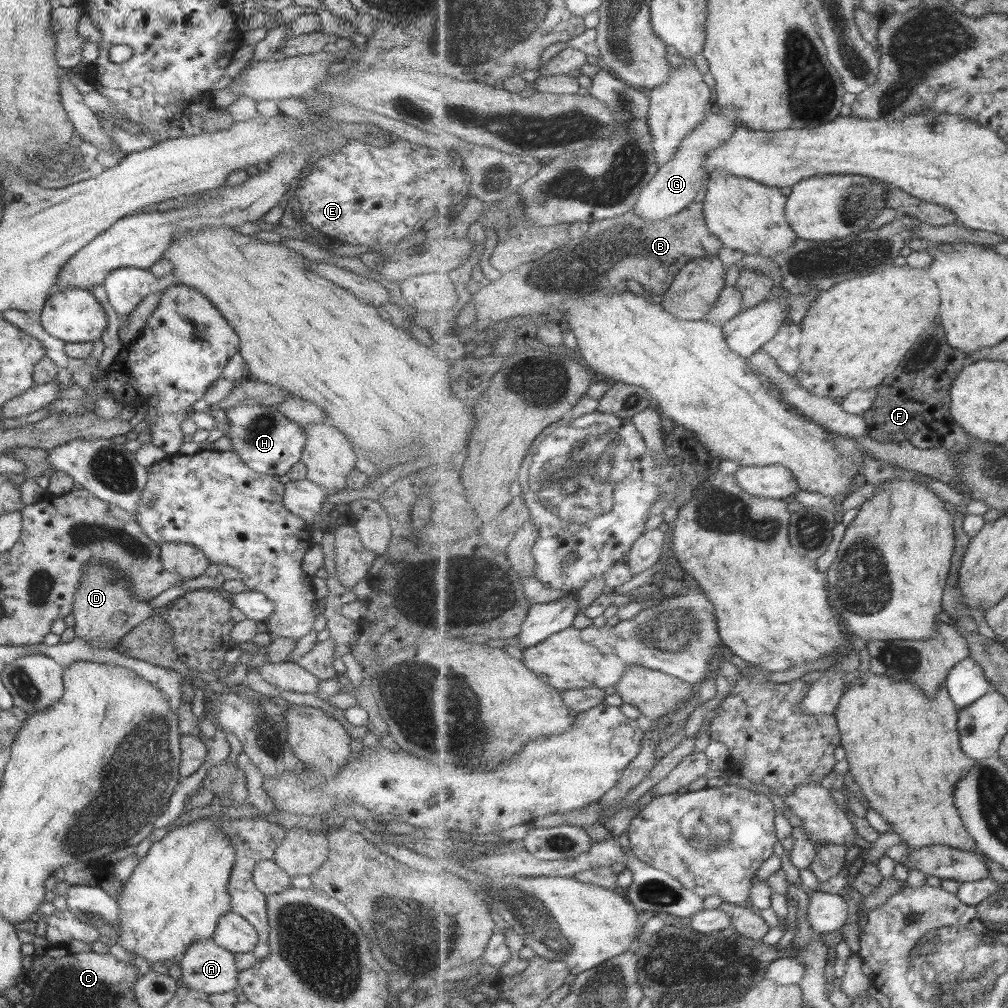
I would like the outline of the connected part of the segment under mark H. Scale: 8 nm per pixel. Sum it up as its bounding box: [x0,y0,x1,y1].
[225,405,304,475]

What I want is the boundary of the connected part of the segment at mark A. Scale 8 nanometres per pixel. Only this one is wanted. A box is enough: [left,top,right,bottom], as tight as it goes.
[180,937,238,995]

